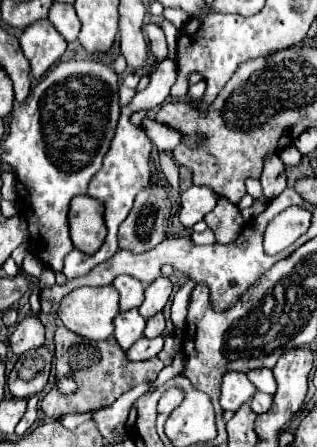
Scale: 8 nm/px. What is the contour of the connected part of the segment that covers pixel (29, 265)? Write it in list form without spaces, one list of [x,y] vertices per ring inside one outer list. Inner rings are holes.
[[[29,253],[23,260],[22,268],[26,274],[35,276],[40,280],[42,269],[39,268],[39,259],[34,257],[31,253]]]

